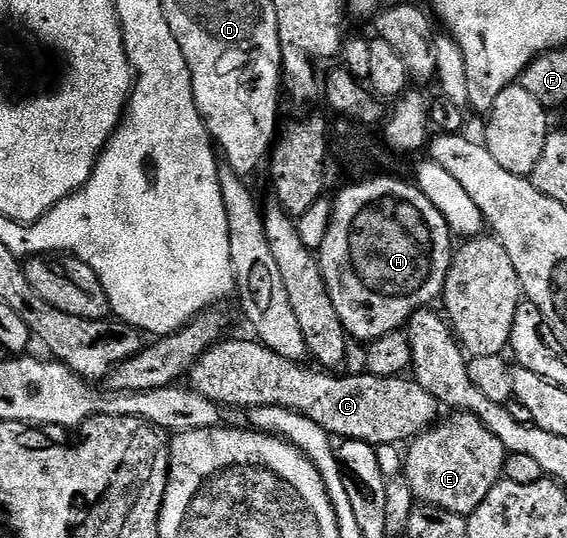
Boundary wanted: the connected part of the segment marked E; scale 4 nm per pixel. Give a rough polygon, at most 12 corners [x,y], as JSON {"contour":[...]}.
{"contour":[[453,412],[408,443],[418,503],[468,516],[502,481],[507,451]]}

